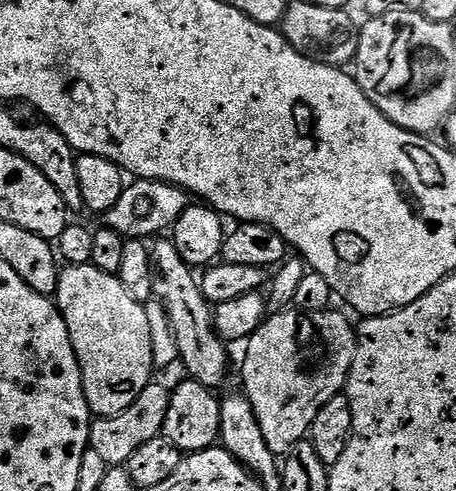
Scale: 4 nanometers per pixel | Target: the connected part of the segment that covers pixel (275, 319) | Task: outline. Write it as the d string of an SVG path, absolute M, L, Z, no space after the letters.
M291 307L282 313L271 314L261 325L257 333L252 334L246 342L248 350L244 353L244 386L242 392L248 398L250 407L254 407L254 415L258 419L258 427L262 427L262 436L266 439L266 447L270 447L270 451L277 455L287 455L297 443L307 438L310 427L317 417L318 411L322 411L322 407L326 407L326 403L330 403L330 399L341 396L347 390L348 376L354 367L354 359L356 358L356 342L358 340L358 329L355 324L348 322L349 314L335 313L335 308L329 307L322 311L310 311L302 313L299 309Z

